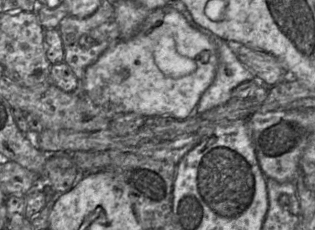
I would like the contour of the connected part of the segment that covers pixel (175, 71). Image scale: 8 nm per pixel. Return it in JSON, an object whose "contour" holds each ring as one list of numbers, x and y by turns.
{"contour":[[163,35,159,38,154,46,153,57,158,68,165,75,173,78,187,75,196,69,193,59,177,53,175,41,171,35]]}

